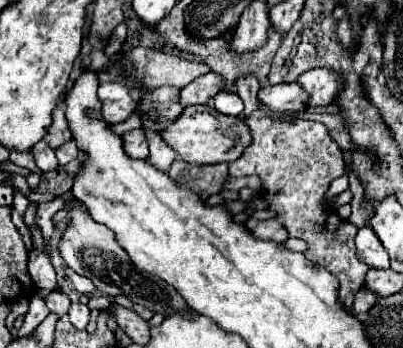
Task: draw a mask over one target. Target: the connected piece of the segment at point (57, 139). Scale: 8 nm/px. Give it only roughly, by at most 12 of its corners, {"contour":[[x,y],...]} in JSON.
{"contour":[[63,109],[53,111],[53,123],[43,137],[53,149],[71,139]]}

